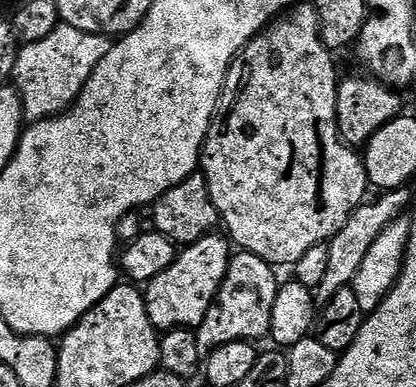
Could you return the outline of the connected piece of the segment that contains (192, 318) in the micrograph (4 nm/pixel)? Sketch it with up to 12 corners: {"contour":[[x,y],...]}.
{"contour":[[204,236],[144,285],[162,333],[196,330],[227,274],[230,241]]}

